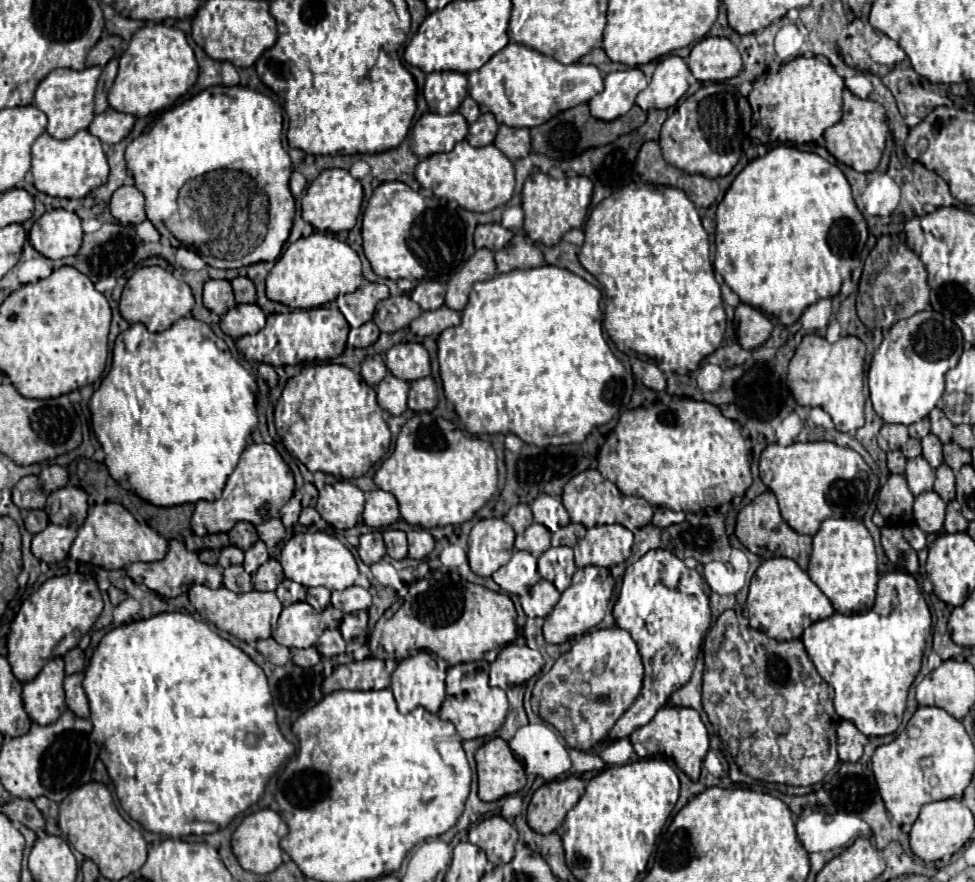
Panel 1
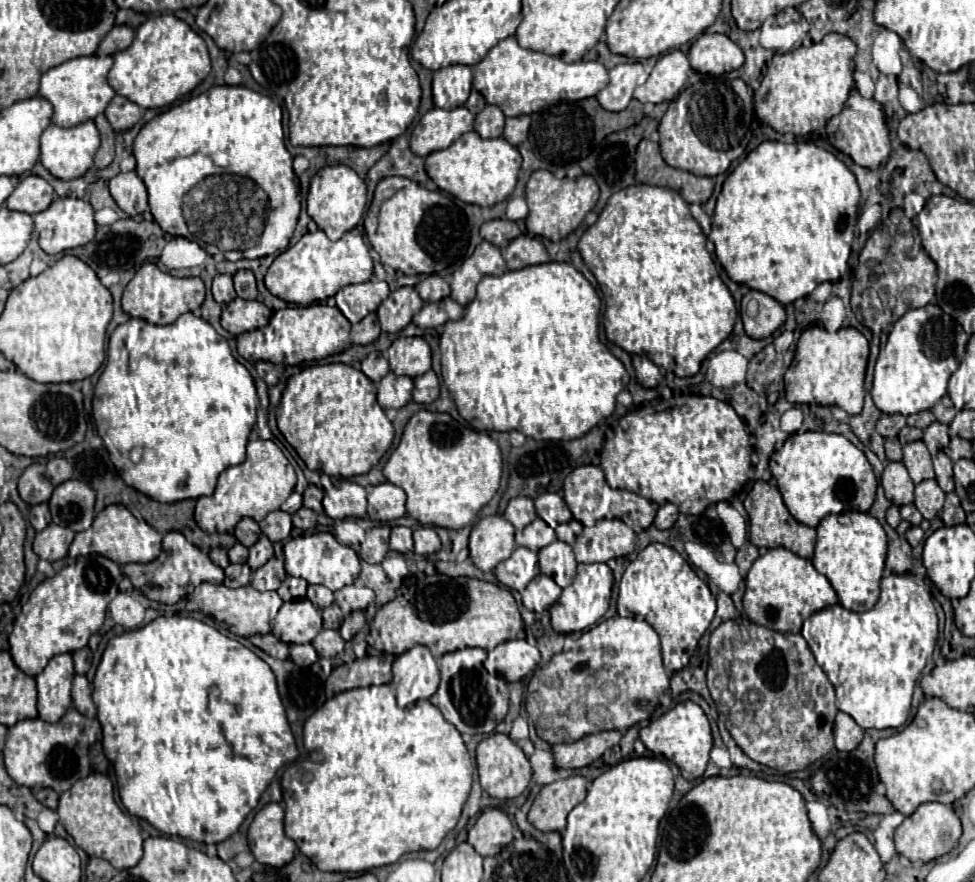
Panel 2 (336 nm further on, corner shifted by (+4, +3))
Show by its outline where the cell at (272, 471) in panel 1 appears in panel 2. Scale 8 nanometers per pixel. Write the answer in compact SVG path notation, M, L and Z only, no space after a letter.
M272 440L248 442L246 460L238 466L226 468L218 476L218 484L212 496L196 500L196 522L206 532L232 532L244 516L260 522L266 518L268 512L280 508L280 504L292 494L294 486L296 472Z

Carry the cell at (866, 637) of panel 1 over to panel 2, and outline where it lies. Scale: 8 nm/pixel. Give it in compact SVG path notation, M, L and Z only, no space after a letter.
M888 574L882 578L882 592L872 610L850 612L840 604L828 606L804 622L802 636L834 686L840 712L852 716L864 730L900 728L908 718L916 680L920 678L922 668L934 652L938 638L938 618L928 588L918 586L906 574Z

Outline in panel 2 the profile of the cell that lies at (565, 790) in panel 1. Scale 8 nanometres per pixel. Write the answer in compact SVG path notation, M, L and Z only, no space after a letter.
M574 774L542 786L528 812L528 822L542 832L564 830L568 812L586 796L586 784L588 780L584 776Z

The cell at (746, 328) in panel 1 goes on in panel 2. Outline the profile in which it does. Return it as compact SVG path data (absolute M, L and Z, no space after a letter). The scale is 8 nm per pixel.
M750 290L746 294L748 298L758 302L758 314L756 316L748 316L746 308L742 308L742 322L744 322L744 330L750 338L770 338L786 320L786 312L784 308L770 296Z

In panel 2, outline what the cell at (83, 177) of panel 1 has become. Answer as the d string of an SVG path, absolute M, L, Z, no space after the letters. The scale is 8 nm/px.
M92 120L72 126L72 128L58 128L50 124L42 132L42 138L40 138L40 162L52 176L60 180L74 180L74 178L84 176L86 170L94 164L94 154L98 146L100 146L100 138Z

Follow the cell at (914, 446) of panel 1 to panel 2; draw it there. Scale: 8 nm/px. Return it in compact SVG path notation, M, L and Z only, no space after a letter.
M904 426L898 434L900 442L902 444L908 444L908 442L914 442L914 440L922 440L922 430L920 428L910 428L910 426Z

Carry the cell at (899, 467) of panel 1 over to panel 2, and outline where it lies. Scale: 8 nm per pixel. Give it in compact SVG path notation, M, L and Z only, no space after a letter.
M886 438L886 458L888 460L902 460L902 446L898 438Z

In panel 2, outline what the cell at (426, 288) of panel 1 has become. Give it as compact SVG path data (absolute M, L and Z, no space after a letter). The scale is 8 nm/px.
M430 274L424 280L420 280L416 286L416 292L424 302L440 302L450 294L450 286L446 280L442 280L438 274Z

